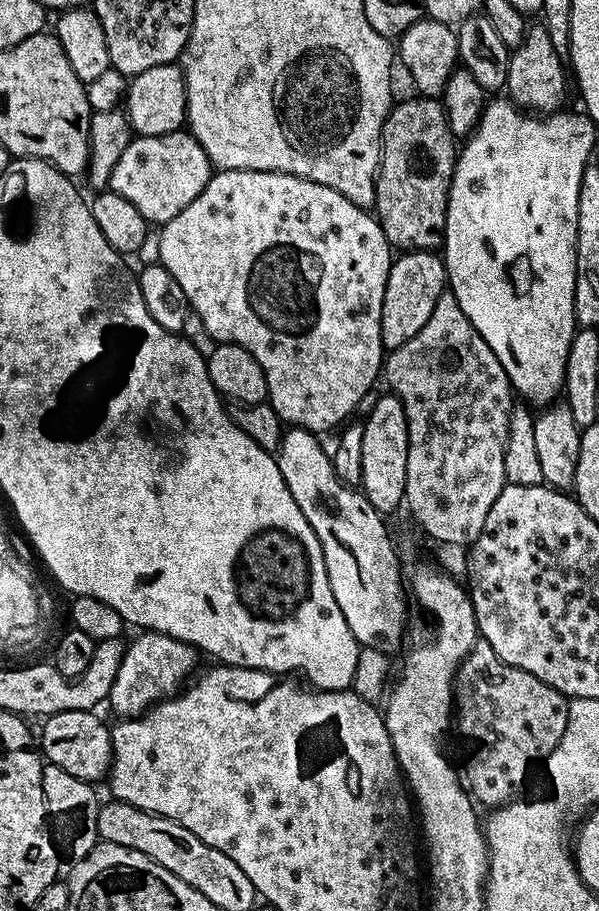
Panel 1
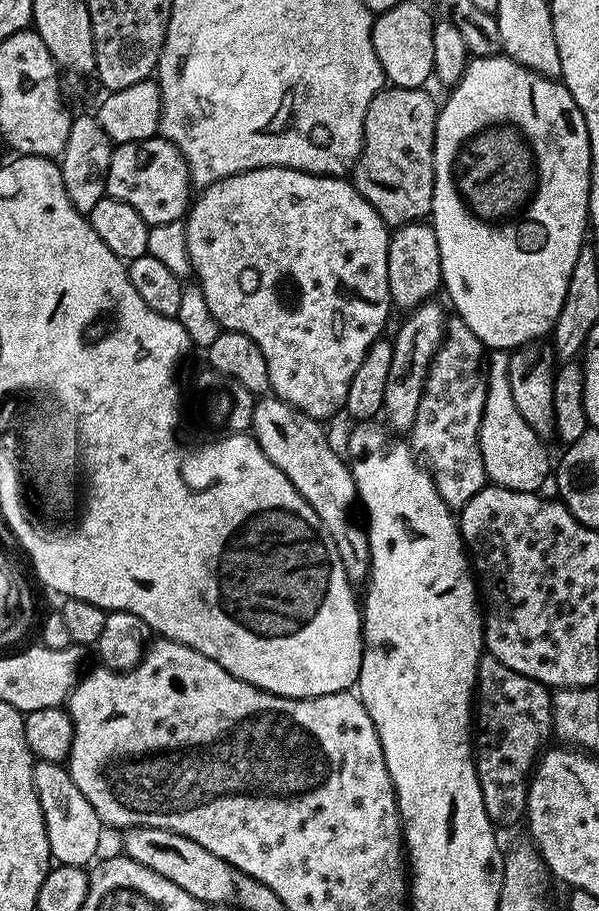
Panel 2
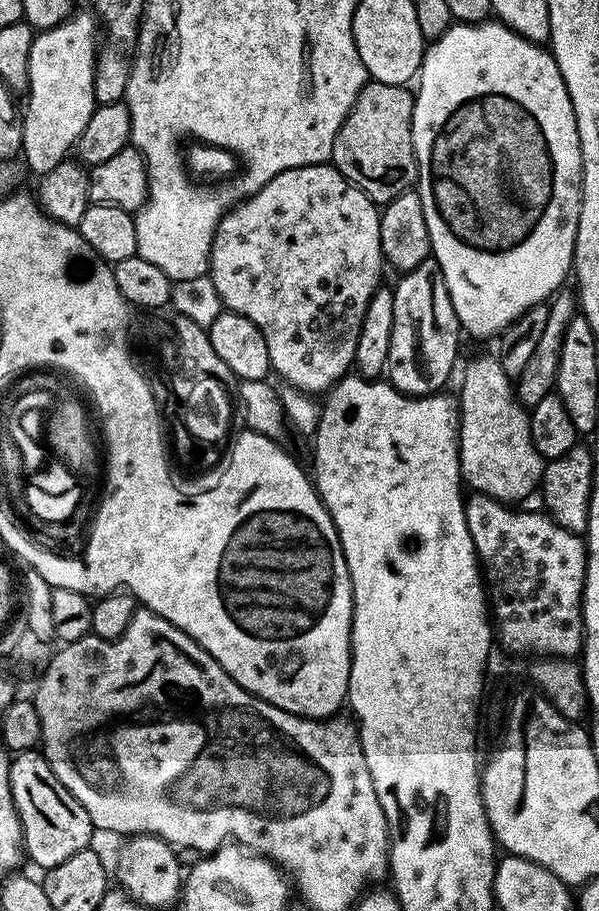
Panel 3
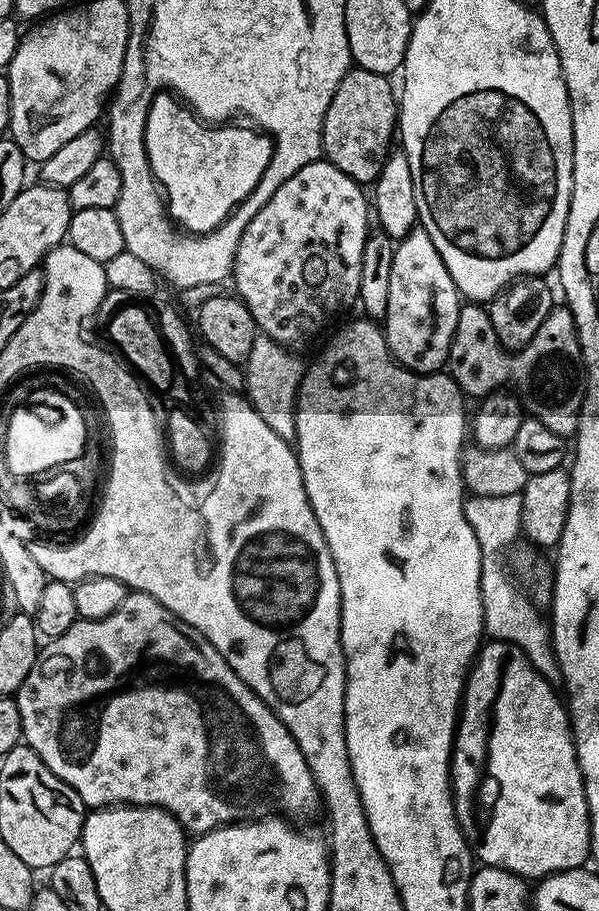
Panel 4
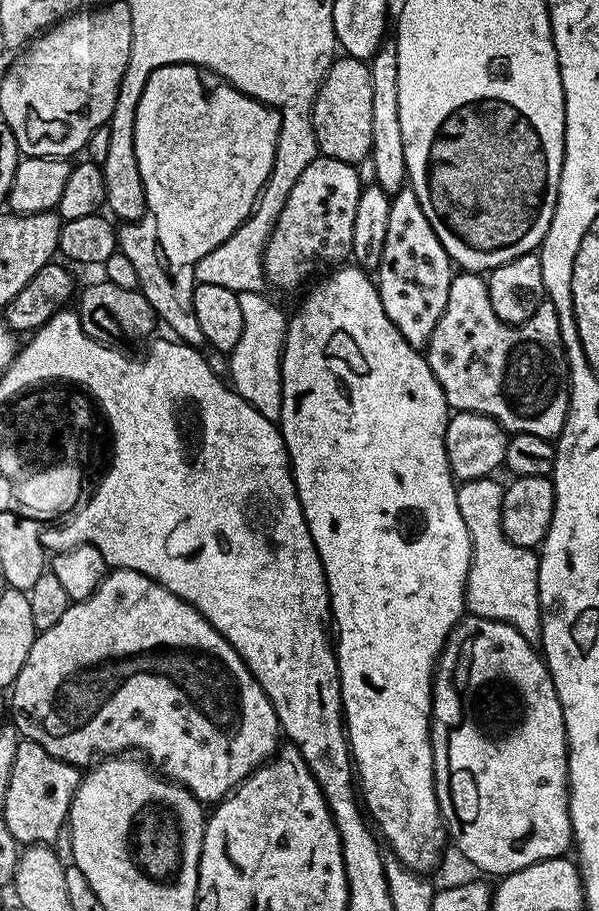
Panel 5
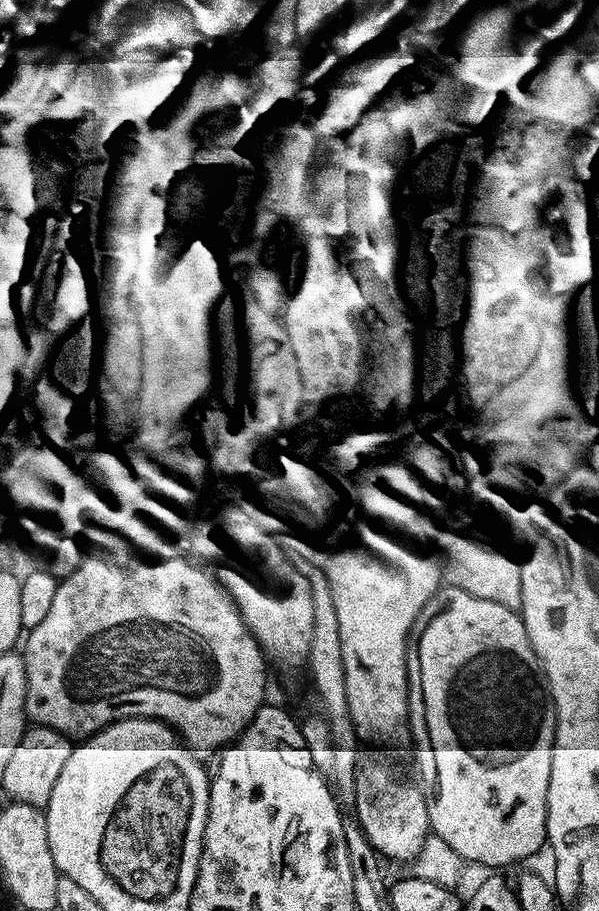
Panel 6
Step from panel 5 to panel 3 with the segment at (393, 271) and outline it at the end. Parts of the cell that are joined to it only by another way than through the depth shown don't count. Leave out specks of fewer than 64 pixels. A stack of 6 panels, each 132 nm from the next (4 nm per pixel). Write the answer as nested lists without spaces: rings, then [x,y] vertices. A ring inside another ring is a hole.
[[[429,258],[422,261],[414,269],[403,273],[401,280],[394,284],[394,330],[390,334],[390,354],[386,369],[387,383],[407,396],[434,396],[452,376],[456,368],[456,351],[460,348],[462,329],[454,314],[454,306],[450,302],[450,294],[446,290],[446,282],[439,264]]]

